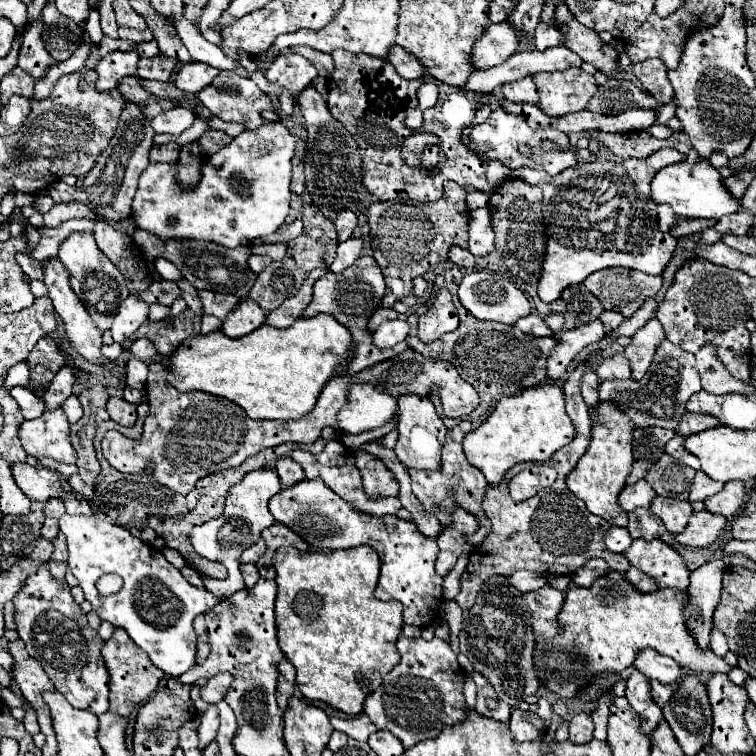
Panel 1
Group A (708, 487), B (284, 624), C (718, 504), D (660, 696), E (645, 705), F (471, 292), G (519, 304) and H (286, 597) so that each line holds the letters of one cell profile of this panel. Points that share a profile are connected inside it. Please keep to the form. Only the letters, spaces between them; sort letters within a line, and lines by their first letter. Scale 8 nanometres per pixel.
A
B H
C
D
E
F G

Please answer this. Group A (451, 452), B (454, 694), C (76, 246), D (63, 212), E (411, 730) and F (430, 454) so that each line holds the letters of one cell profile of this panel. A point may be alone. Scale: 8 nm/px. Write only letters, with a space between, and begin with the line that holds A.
A
B E
C
D
F

